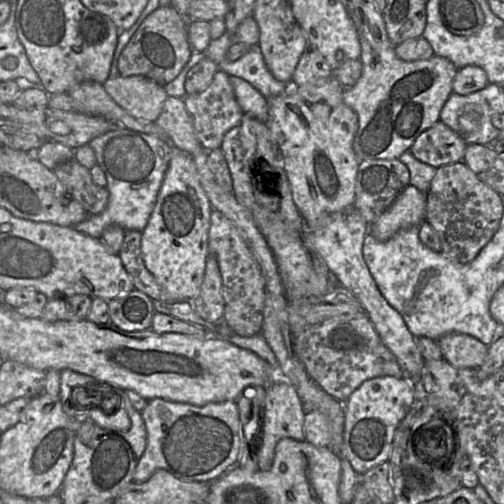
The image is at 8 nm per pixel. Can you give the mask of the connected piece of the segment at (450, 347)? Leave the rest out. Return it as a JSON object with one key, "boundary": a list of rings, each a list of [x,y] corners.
{"boundary":[[[448,333],[437,341],[443,359],[456,368],[478,369],[487,357],[488,346],[468,334]]]}

